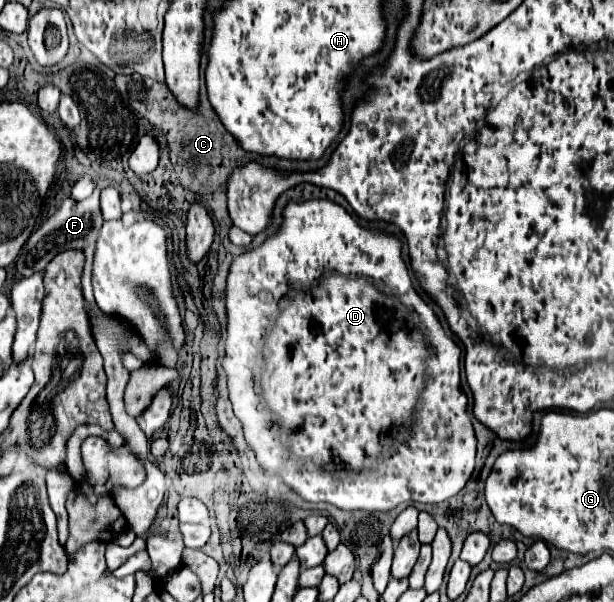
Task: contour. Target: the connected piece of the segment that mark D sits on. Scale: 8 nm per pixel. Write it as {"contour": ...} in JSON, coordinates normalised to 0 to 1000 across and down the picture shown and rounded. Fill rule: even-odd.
{"contour":[[[510,331],[510,334],[497,334],[497,337],[471,337],[461,360],[464,360],[461,377],[451,384],[448,394],[435,397],[425,410],[399,420],[379,434],[379,440],[373,447],[373,460],[370,460],[370,493],[366,493],[373,537],[370,537],[370,570],[366,570],[363,613],[366,613],[370,633],[373,633],[373,659],[376,659],[383,689],[396,703],[399,729],[402,729],[406,743],[419,752],[419,762],[432,776],[432,786],[454,789],[464,799],[464,806],[471,806],[477,816],[484,816],[497,832],[510,832],[510,836],[533,832],[533,836],[539,836],[552,846],[562,846],[562,849],[581,849],[581,846],[588,846],[588,849],[637,849],[656,832],[718,836],[718,832],[744,822],[757,809],[761,796],[770,786],[774,739],[777,739],[770,706],[767,706],[767,696],[761,686],[761,656],[754,656],[751,636],[748,636],[751,580],[744,576],[744,570],[735,560],[725,556],[705,513],[673,480],[666,450],[653,430],[653,404],[630,387],[585,377],[585,370],[555,341],[546,341],[539,334]],[[477,467],[490,470],[497,487],[487,487],[480,497],[471,497],[467,507],[461,513],[454,513],[454,500],[471,487]],[[663,706],[666,706],[666,719],[663,719],[663,726],[656,726],[660,733],[647,743],[647,726],[663,716]]]}

